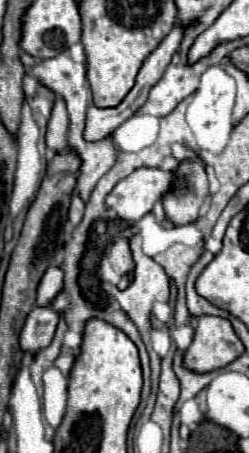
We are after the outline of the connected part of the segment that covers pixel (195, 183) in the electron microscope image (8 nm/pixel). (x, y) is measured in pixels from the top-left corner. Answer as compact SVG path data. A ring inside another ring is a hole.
M182 160L174 168L174 188L162 196L162 206L174 224L190 224L198 218L206 196L208 178L204 164L196 160Z

